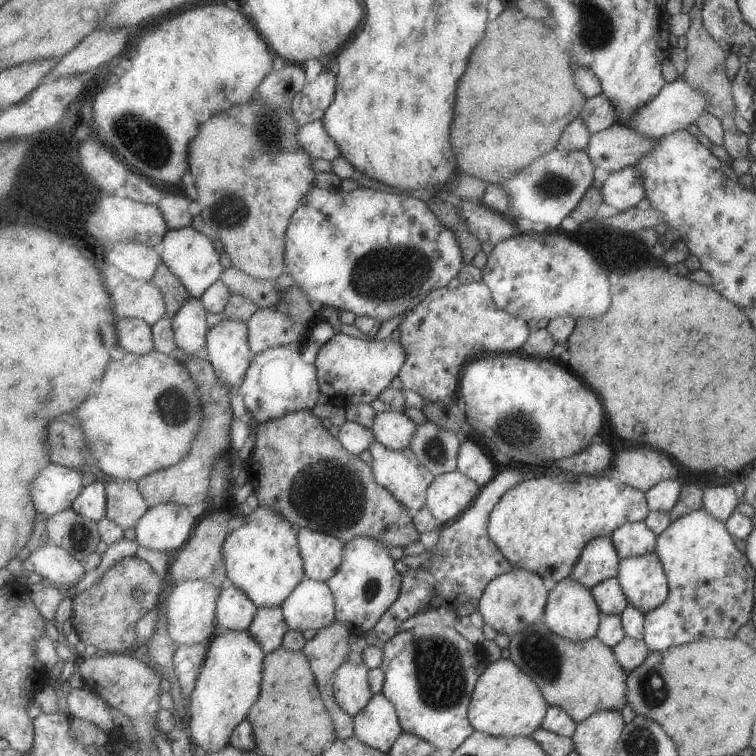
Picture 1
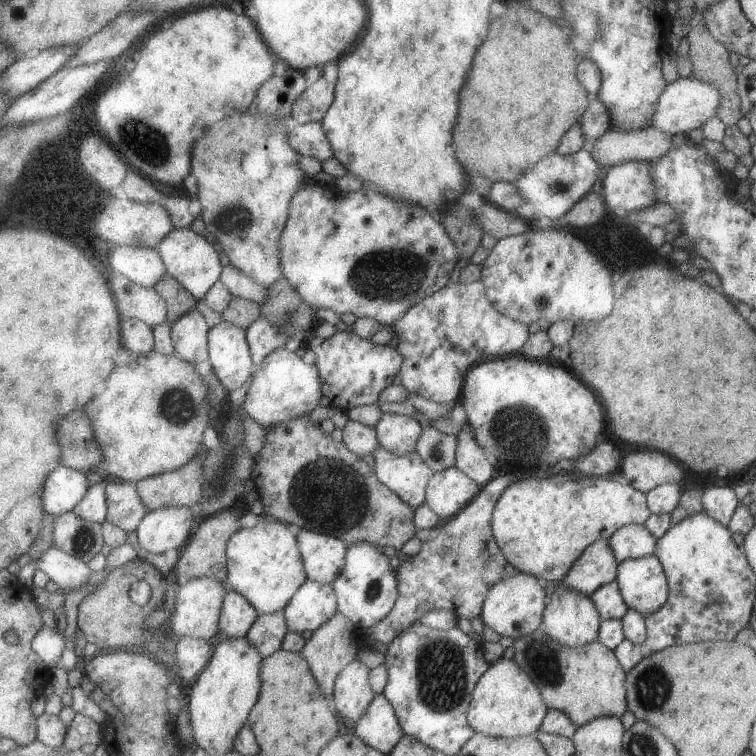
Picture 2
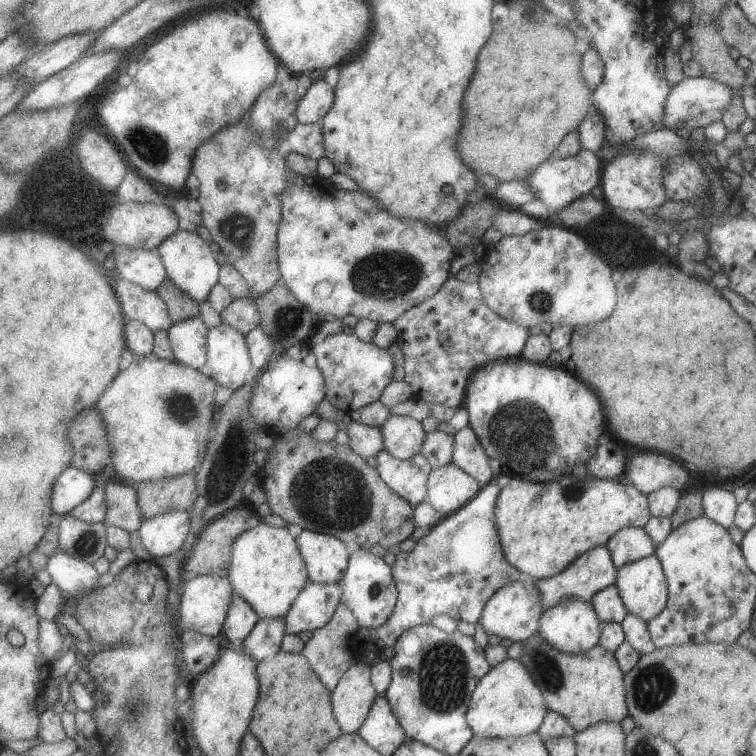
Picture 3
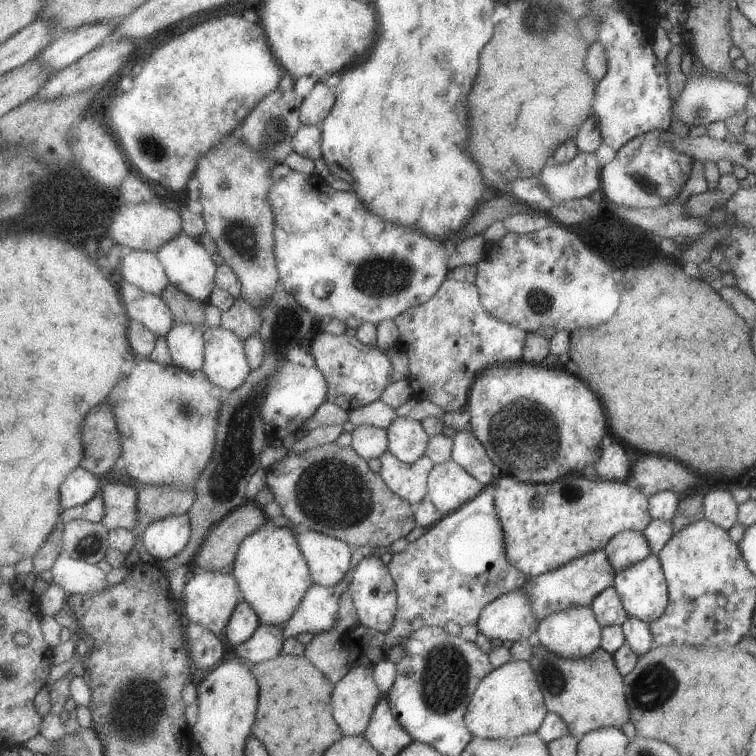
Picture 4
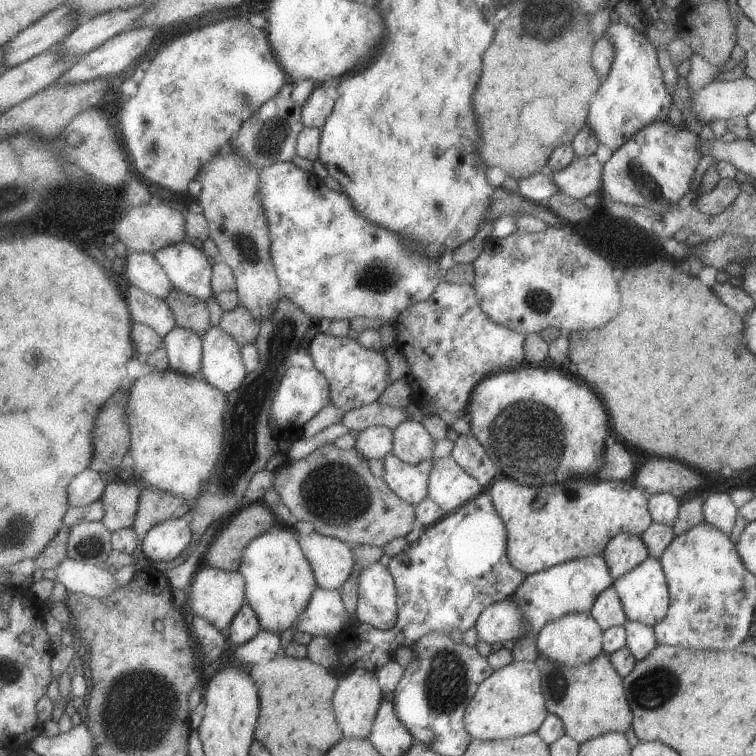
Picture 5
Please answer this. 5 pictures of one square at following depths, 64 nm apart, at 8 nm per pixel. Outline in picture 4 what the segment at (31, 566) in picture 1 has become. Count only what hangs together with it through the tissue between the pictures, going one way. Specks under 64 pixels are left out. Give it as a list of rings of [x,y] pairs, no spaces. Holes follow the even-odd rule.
[[[65,552],[53,564],[51,572],[53,581],[65,590],[67,596],[73,593],[99,594],[111,586],[107,574],[99,566],[71,558]]]

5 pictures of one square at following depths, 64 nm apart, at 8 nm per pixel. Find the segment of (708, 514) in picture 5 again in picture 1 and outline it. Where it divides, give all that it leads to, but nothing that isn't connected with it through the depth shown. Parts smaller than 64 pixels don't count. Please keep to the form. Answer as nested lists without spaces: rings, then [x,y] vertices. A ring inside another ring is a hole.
[[[731,485],[705,487],[702,489],[702,508],[715,520],[725,522],[739,504],[737,497]]]

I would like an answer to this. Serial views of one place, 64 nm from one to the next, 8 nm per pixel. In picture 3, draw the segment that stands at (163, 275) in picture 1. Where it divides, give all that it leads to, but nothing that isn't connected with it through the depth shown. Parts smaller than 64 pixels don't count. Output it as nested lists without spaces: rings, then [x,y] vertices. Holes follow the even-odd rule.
[[[167,277],[167,280],[156,291],[163,297],[163,300],[166,300],[174,323],[201,316],[200,302],[187,294],[182,288],[179,288],[171,278]]]

